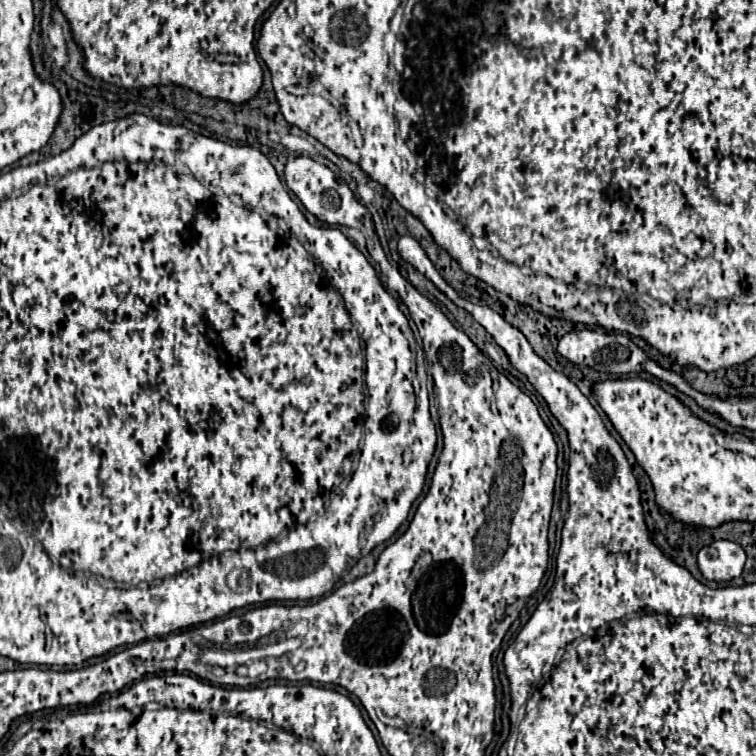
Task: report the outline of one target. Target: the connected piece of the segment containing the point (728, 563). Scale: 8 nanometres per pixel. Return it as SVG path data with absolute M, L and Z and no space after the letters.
M714 541L698 553L698 567L708 581L732 581L742 575L744 563L744 549L732 541Z

